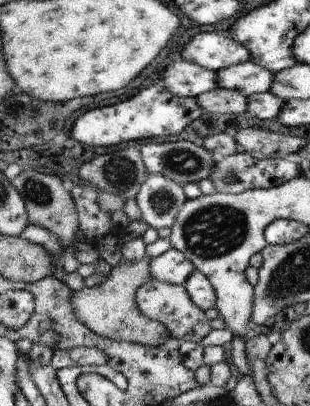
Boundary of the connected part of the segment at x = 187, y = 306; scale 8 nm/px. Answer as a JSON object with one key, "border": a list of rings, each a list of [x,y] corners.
{"border":[[[151,278],[144,285],[141,285],[134,297],[134,306],[139,309],[146,317],[158,320],[163,323],[170,331],[171,337],[178,341],[199,342],[212,329],[208,324],[209,319],[192,299],[189,299],[188,292],[184,286],[178,284],[164,283]]]}

